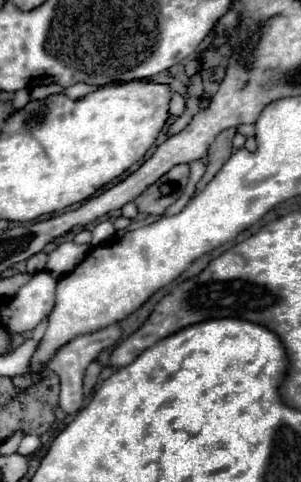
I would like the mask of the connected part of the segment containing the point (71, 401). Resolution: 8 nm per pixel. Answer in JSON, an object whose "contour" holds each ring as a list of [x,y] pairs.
{"contour":[[[114,324],[114,326],[106,326],[102,330],[96,330],[96,332],[90,332],[90,334],[82,334],[74,340],[70,340],[68,344],[64,344],[60,350],[56,350],[54,358],[46,364],[48,370],[52,370],[58,378],[60,378],[60,402],[58,406],[66,412],[66,414],[74,414],[82,408],[82,400],[84,400],[84,394],[82,394],[82,378],[84,378],[84,372],[88,368],[88,364],[102,352],[102,350],[108,350],[112,344],[116,344],[120,340],[120,326]]]}

